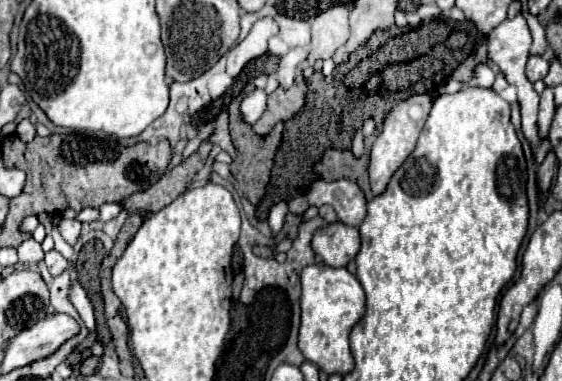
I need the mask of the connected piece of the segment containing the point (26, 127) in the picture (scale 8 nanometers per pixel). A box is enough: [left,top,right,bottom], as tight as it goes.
[16,119,35,141]

